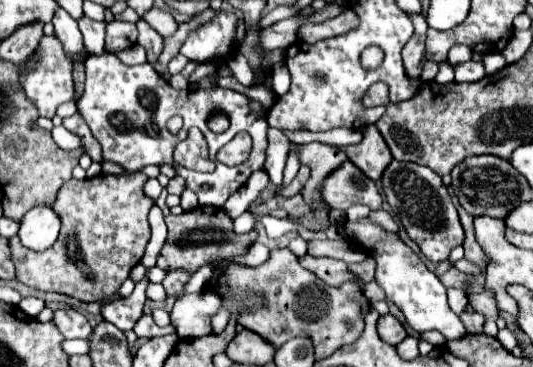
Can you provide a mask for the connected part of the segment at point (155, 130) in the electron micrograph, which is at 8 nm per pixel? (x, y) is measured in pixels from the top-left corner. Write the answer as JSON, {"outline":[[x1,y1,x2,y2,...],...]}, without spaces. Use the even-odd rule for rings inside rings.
{"outline":[[103,54,103,56,89,56,85,62,85,92,81,100,77,102,79,114,85,118,87,126,91,128,93,136,103,146,103,160,117,162,125,166,129,172,139,170,147,164,171,164,175,166,177,174,185,180,185,186,199,196,199,204,221,208,227,198,237,192,245,180,257,172,263,170,265,164,265,150,267,150,267,122,249,108,249,102,245,94,239,94,235,90,227,88,209,88,209,90,175,90,167,80,163,80,148,63,125,66,115,54],[215,112,227,114,231,126,223,134,215,134,209,130,209,120,215,116],[181,116,183,126,177,134,171,134,167,128,169,118],[189,126,199,126,203,132,207,146,209,146,209,158,217,164,213,174,203,174,197,170,179,168,173,162,173,150,179,142,187,138],[249,132,253,138,253,150,249,154,249,160,241,166,225,166,215,160,217,150,227,144,235,134],[201,184,209,184,209,192,201,192]]}

